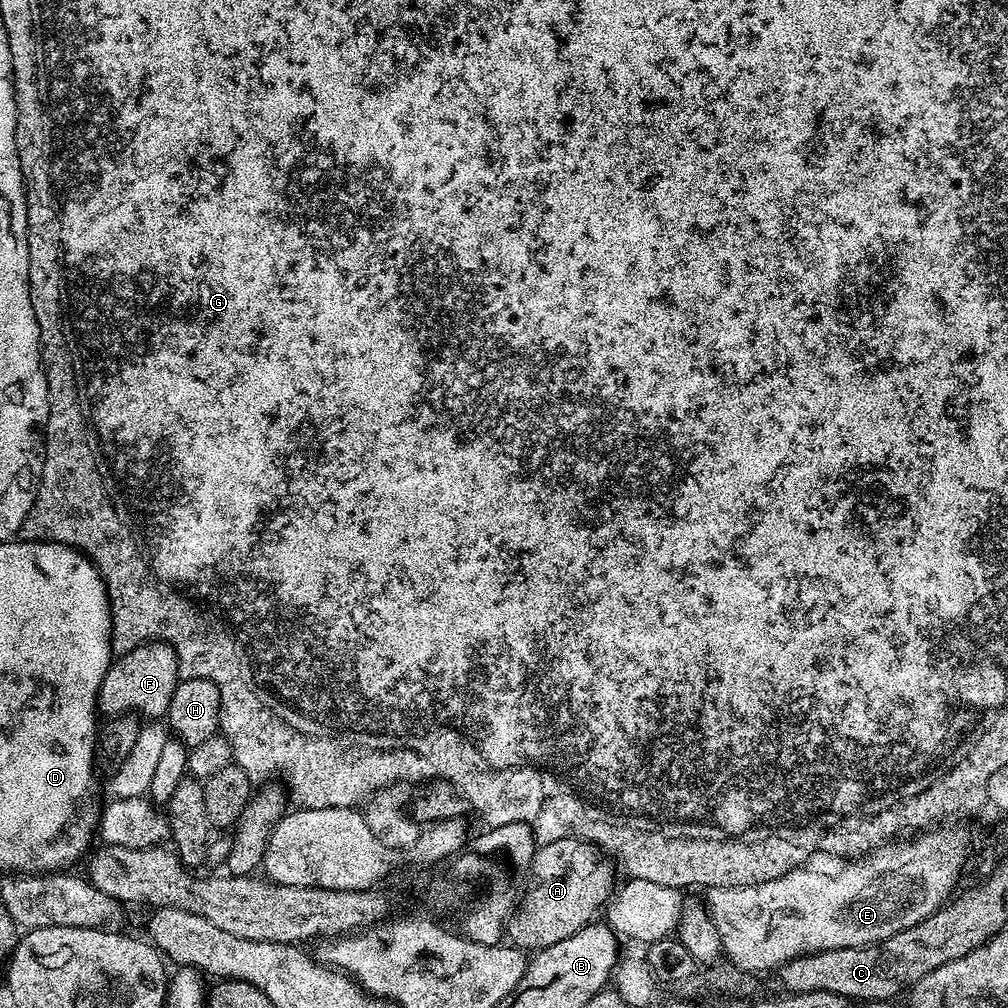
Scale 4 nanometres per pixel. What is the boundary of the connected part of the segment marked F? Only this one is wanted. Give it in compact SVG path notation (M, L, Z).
M163 640L139 644L134 650L117 655L109 664L108 673L106 678L102 678L102 686L96 699L99 715L104 718L124 718L129 714L140 718L163 717L181 679L180 663L172 647Z

